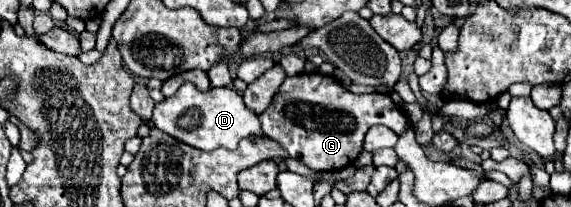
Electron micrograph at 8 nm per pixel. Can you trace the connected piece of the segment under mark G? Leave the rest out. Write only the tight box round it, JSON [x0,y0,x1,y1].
[259,73,411,171]

